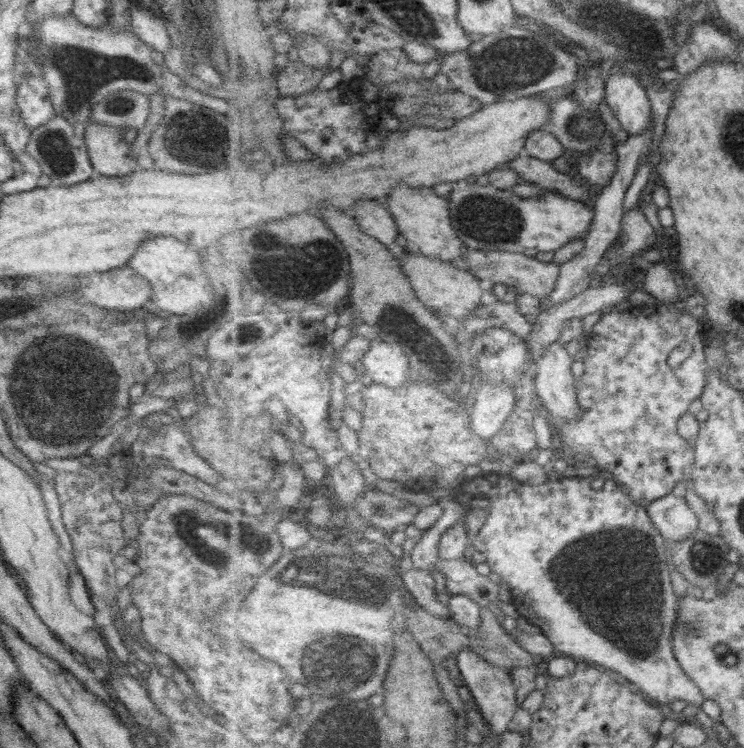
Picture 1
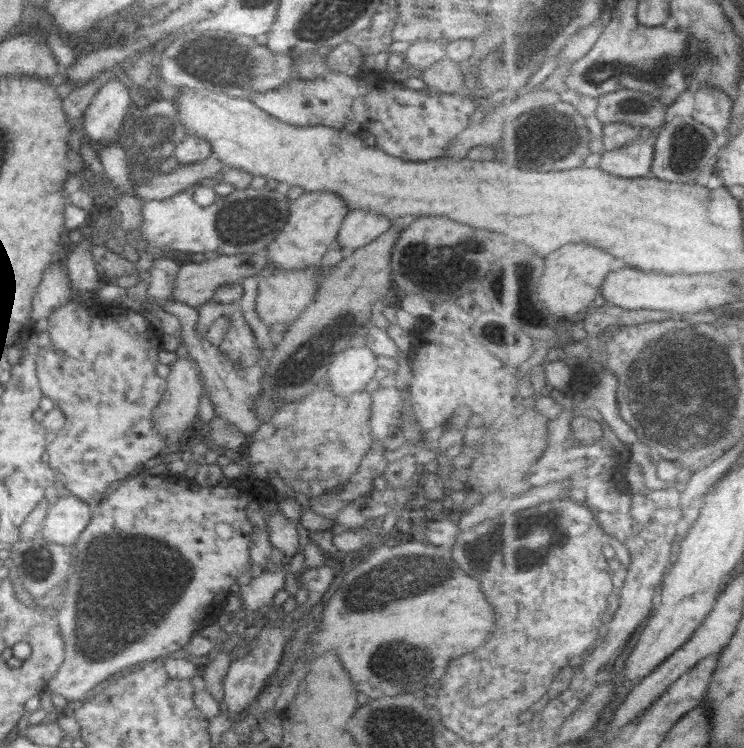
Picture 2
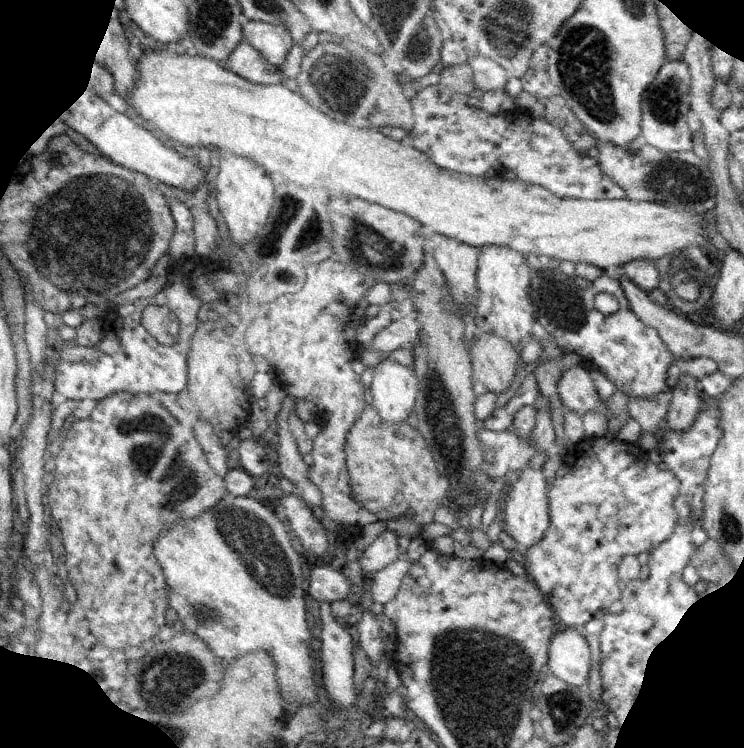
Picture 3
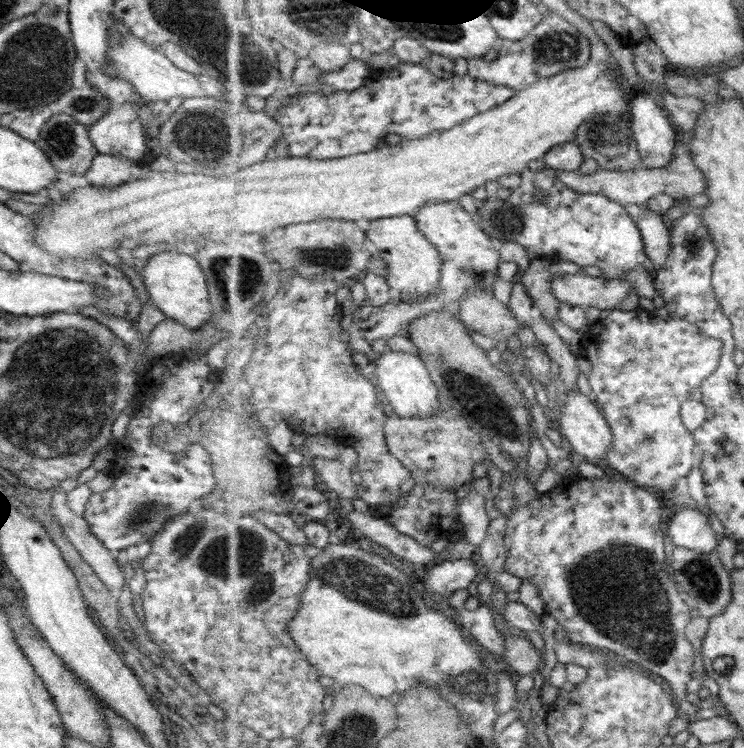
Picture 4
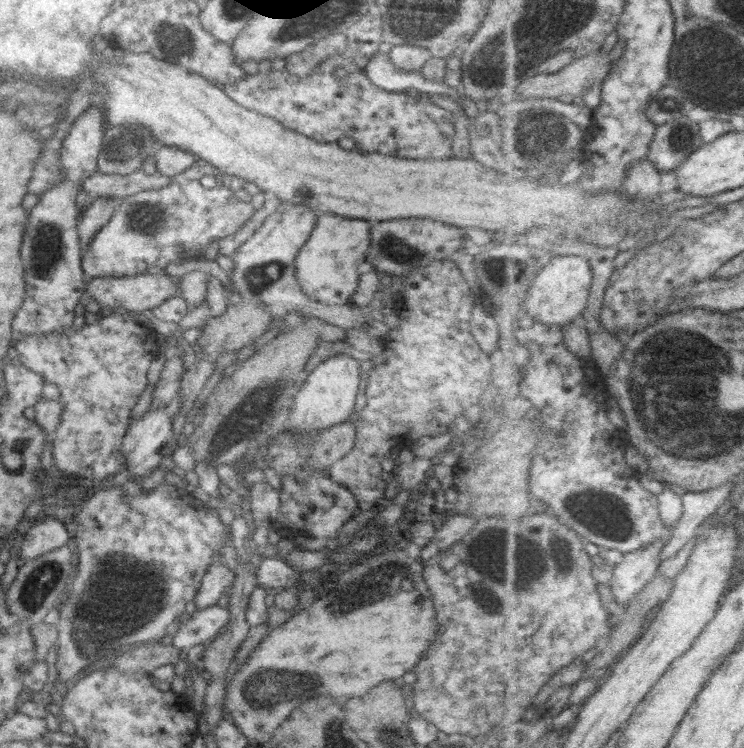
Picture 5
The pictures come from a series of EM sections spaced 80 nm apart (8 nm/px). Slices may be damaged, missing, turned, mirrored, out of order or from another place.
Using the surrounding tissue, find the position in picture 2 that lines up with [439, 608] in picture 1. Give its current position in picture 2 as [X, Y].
[304, 608]

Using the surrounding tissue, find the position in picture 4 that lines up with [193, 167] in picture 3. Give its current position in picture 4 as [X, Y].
[114, 282]

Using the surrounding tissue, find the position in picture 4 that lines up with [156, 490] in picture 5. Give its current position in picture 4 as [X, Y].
[587, 490]

